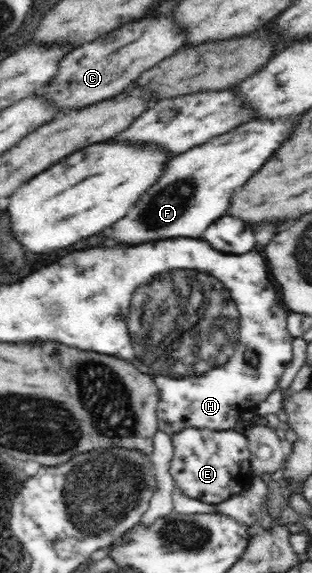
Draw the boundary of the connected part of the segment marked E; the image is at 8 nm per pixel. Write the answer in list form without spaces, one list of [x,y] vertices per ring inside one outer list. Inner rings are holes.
[[[188,427],[171,434],[174,456],[170,462],[170,477],[176,489],[189,498],[218,505],[230,496],[238,496],[251,482],[251,453],[245,433],[235,429],[216,431]]]

